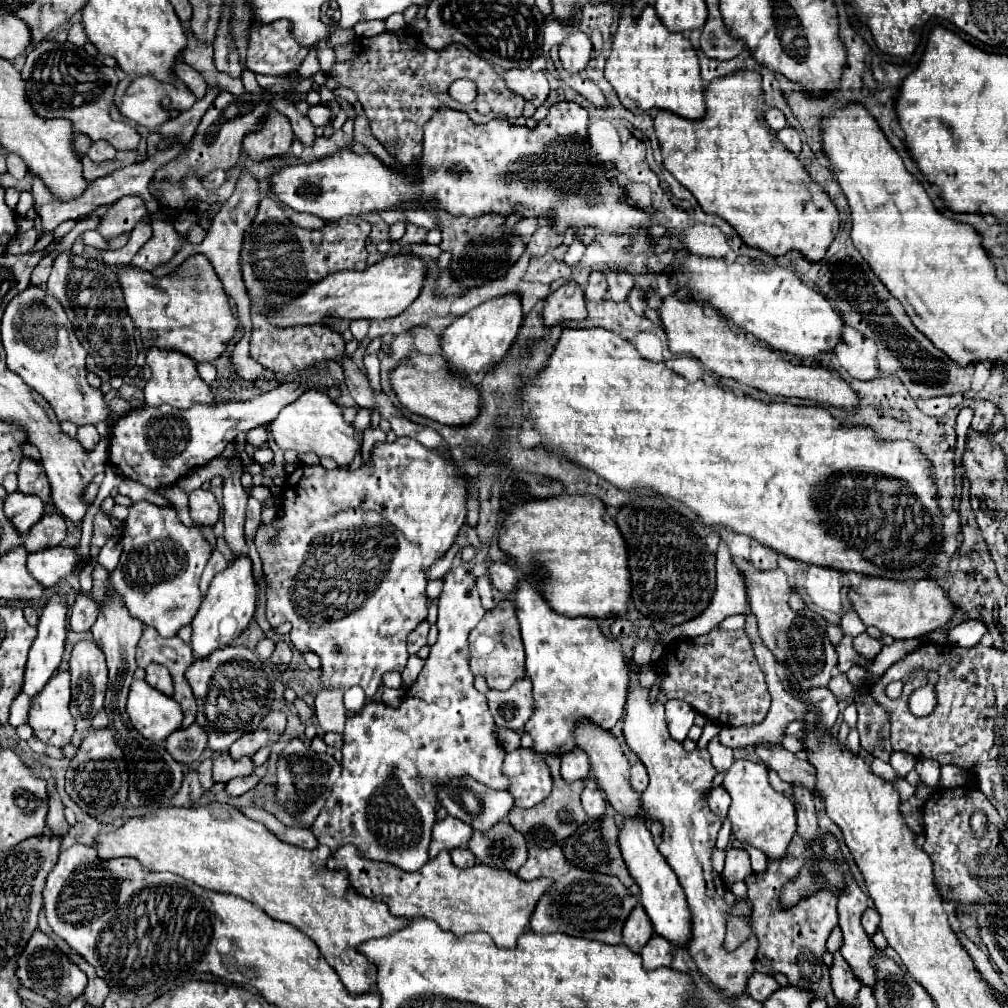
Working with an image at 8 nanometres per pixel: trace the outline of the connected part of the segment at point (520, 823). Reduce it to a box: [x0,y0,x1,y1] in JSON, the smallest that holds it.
[507,756,585,846]

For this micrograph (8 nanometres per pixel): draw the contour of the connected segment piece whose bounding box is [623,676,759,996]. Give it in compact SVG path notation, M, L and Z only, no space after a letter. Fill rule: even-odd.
M637 676L629 680L629 698L625 704L623 734L629 748L639 756L649 772L649 786L641 794L641 804L645 814L663 824L663 842L659 852L665 856L667 864L679 878L679 884L687 896L691 910L691 940L685 944L687 954L695 962L697 970L705 974L719 990L727 996L737 996L745 992L745 982L753 970L753 958L757 952L757 938L749 938L733 952L725 952L723 938L726 932L726 916L749 916L749 900L738 900L733 906L727 906L723 900L725 884L721 874L711 866L711 848L715 846L717 832L721 830L719 816L707 806L707 792L711 790L717 770L711 764L707 750L685 752L681 742L673 740L667 722L663 704L649 702L649 690L639 686Z

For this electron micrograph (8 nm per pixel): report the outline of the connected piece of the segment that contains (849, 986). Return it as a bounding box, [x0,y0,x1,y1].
[831,952,859,1006]

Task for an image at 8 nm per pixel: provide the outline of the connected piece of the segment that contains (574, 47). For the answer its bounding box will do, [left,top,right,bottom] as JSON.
[559,30,593,74]

